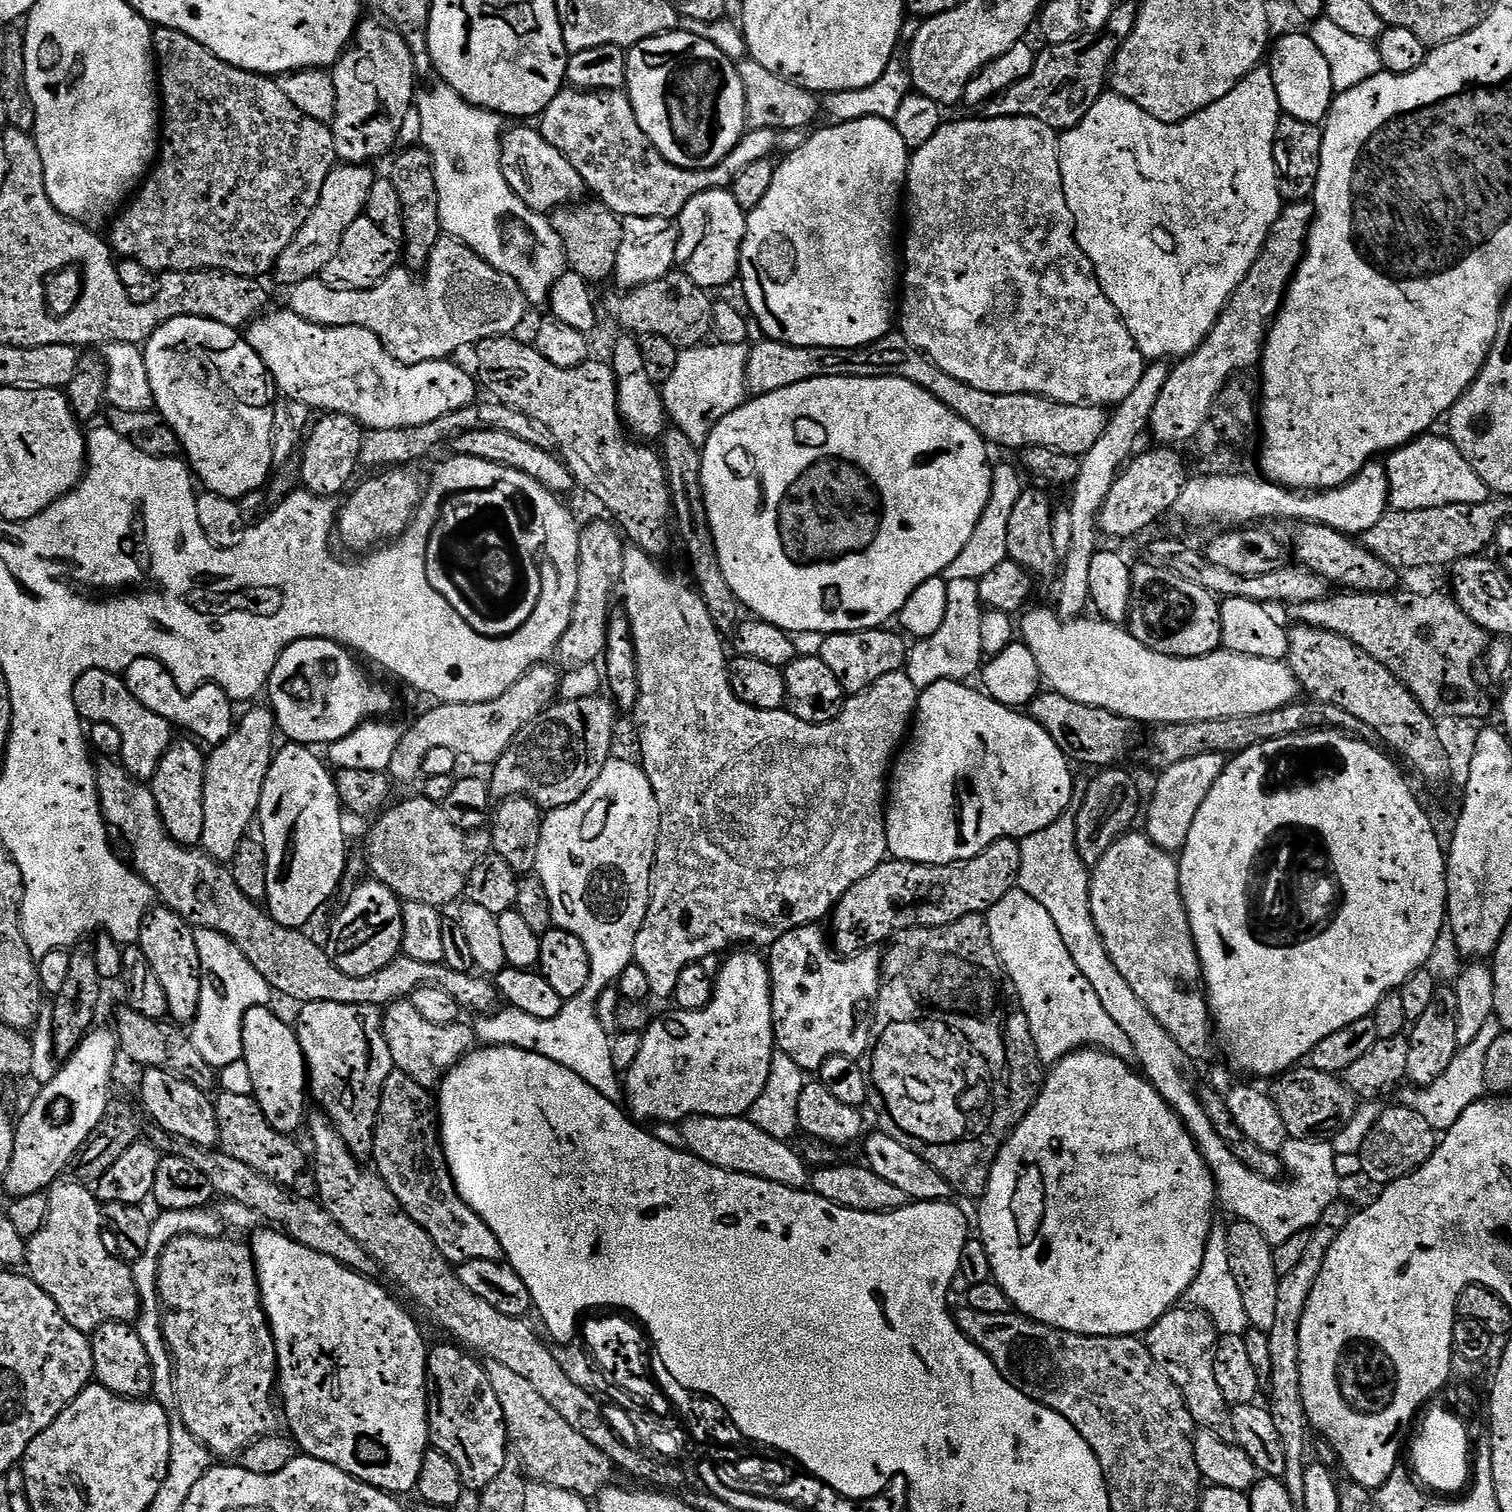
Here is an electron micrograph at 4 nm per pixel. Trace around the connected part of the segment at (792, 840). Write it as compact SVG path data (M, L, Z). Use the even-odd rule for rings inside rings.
M635 546L625 547L622 554L622 574L618 581L618 592L622 597L624 595L624 604L622 611L628 616L630 622L630 630L634 638L634 654L638 662L638 686L640 687L640 697L636 700L634 715L640 722L640 756L644 773L648 775L650 786L654 790L654 798L658 802L658 810L660 811L660 833L658 834L658 844L656 845L656 861L652 867L652 893L650 894L650 902L648 903L648 913L642 922L642 930L638 930L638 938L634 942L633 961L638 966L642 966L643 972L646 973L646 978L650 982L650 990L652 996L666 996L666 998L674 997L674 986L678 982L678 974L682 974L682 970L686 970L686 966L691 964L699 964L707 961L707 956L712 956L715 952L727 953L733 946L748 946L753 940L756 944L764 944L763 946L771 946L774 942L778 942L778 938L782 938L782 934L786 934L790 930L794 930L798 926L806 926L807 924L815 924L823 921L835 908L836 903L846 894L846 890L850 890L850 886L854 886L858 882L862 882L862 878L866 878L871 874L879 864L883 864L888 856L888 839L886 838L886 777L889 775L890 769L902 747L906 737L910 732L910 725L916 715L916 702L918 699L918 689L914 686L914 682L910 682L907 671L901 670L894 674L886 674L886 678L878 678L878 682L871 684L865 692L857 692L849 695L844 702L844 708L838 714L838 718L834 718L828 724L811 724L810 722L802 722L793 712L781 710L778 712L767 712L766 710L758 710L754 706L750 706L746 702L742 702L735 694L728 681L728 666L729 661L724 660L724 644L726 648L726 640L721 632L714 626L714 618L710 618L710 614L706 610L706 602L699 591L687 579L679 580L672 572L667 572L660 565L661 561L657 557L646 554L646 550Z

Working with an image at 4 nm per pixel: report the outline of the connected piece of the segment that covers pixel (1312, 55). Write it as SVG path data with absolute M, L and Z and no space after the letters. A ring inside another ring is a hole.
M1296 32L1284 35L1277 43L1275 41L1268 58L1268 69L1276 92L1285 98L1285 115L1311 124L1320 124L1327 119L1335 95L1333 75L1326 56L1314 45L1311 35Z

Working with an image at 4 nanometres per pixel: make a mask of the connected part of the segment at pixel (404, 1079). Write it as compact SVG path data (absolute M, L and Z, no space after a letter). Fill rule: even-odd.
M395 1070L390 1074L390 1078L386 1078L386 1086L382 1090L371 1159L376 1160L375 1171L380 1173L394 1198L398 1198L401 1210L414 1218L414 1222L418 1222L418 1226L422 1226L422 1230L426 1230L430 1238L434 1238L434 1246L438 1246L438 1250L448 1261L498 1260L504 1256L504 1247L502 1242L498 1242L494 1230L490 1230L484 1219L460 1197L456 1183L452 1181L452 1171L448 1169L448 1159L444 1157L438 1104L433 1093L414 1082L414 1078Z

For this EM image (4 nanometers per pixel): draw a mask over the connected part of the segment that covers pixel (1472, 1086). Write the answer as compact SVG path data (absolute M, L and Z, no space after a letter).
M1495 1018L1488 1020L1486 1026L1482 1026L1478 1033L1478 1038L1474 1038L1474 1042L1463 1045L1457 1051L1450 1066L1446 1066L1446 1074L1442 1074L1442 1078L1427 1086L1417 1088L1408 1086L1403 1089L1403 1092L1405 1091L1403 1107L1413 1108L1418 1114L1422 1114L1422 1118L1426 1118L1426 1122L1430 1122L1430 1126L1436 1129L1437 1133L1447 1132L1454 1126L1454 1122L1458 1122L1458 1118L1462 1118L1462 1114L1466 1114L1466 1106L1478 1102L1485 1095L1486 1053L1501 1034L1499 1020Z

